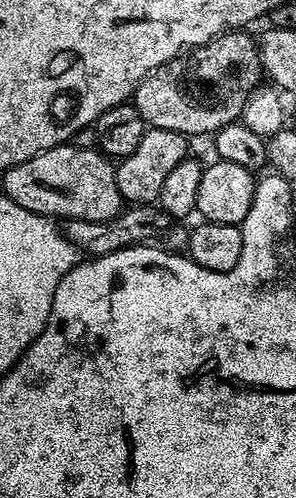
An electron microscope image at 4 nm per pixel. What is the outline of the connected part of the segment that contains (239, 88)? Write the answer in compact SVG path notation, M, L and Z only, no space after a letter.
M244 31L223 33L213 41L181 52L180 56L170 59L165 65L148 74L146 79L142 79L134 94L134 104L142 115L145 126L178 131L185 135L193 135L192 133L215 135L222 127L239 122L246 95L252 93L265 76L257 38L247 37L246 34Z

